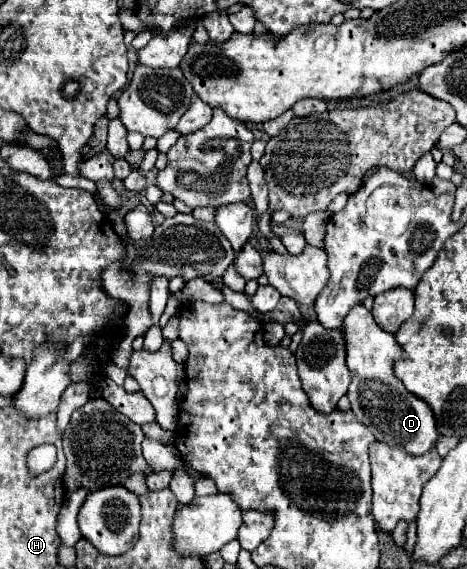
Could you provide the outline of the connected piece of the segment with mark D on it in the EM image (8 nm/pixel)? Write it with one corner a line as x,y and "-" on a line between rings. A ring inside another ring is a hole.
357,304
347,314
343,326
349,352
347,364
351,370
351,384
347,396
351,400
351,410
357,420
369,426
373,436
387,446
399,446
413,456
429,452
441,434
437,430
435,416
429,404
413,396
393,372
393,364
403,358
403,348
397,344
395,336
379,328
373,314
363,304

